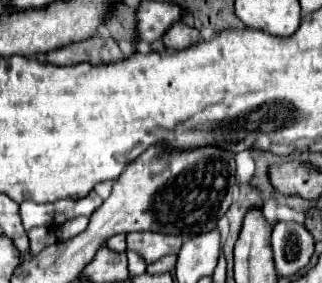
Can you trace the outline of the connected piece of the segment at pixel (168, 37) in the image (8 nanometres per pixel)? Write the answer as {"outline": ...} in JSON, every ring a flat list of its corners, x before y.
{"outline":[[173,23,167,31,165,31,165,35,161,37,161,41,163,41,163,45,167,47,167,51,181,51,181,49,185,49,185,47,191,47,195,41,199,39,199,31,197,29,191,29,191,27,187,27,187,25,183,25,183,23]]}

